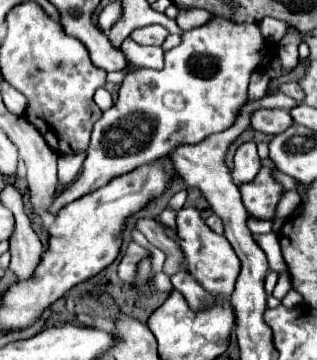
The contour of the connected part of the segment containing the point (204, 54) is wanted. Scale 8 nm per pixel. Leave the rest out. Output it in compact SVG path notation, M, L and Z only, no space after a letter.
M214 16L208 24L182 34L182 44L166 52L166 64L160 72L138 70L128 74L120 86L118 100L114 102L114 106L106 110L102 118L94 124L90 148L80 176L54 198L52 214L56 214L72 200L78 200L80 196L106 186L112 178L166 156L176 146L196 144L208 138L210 134L218 134L230 128L240 108L248 102L248 82L252 72L258 68L266 68L268 62L274 58L274 50L266 48L268 44L260 34L258 24L236 24L232 20Z

